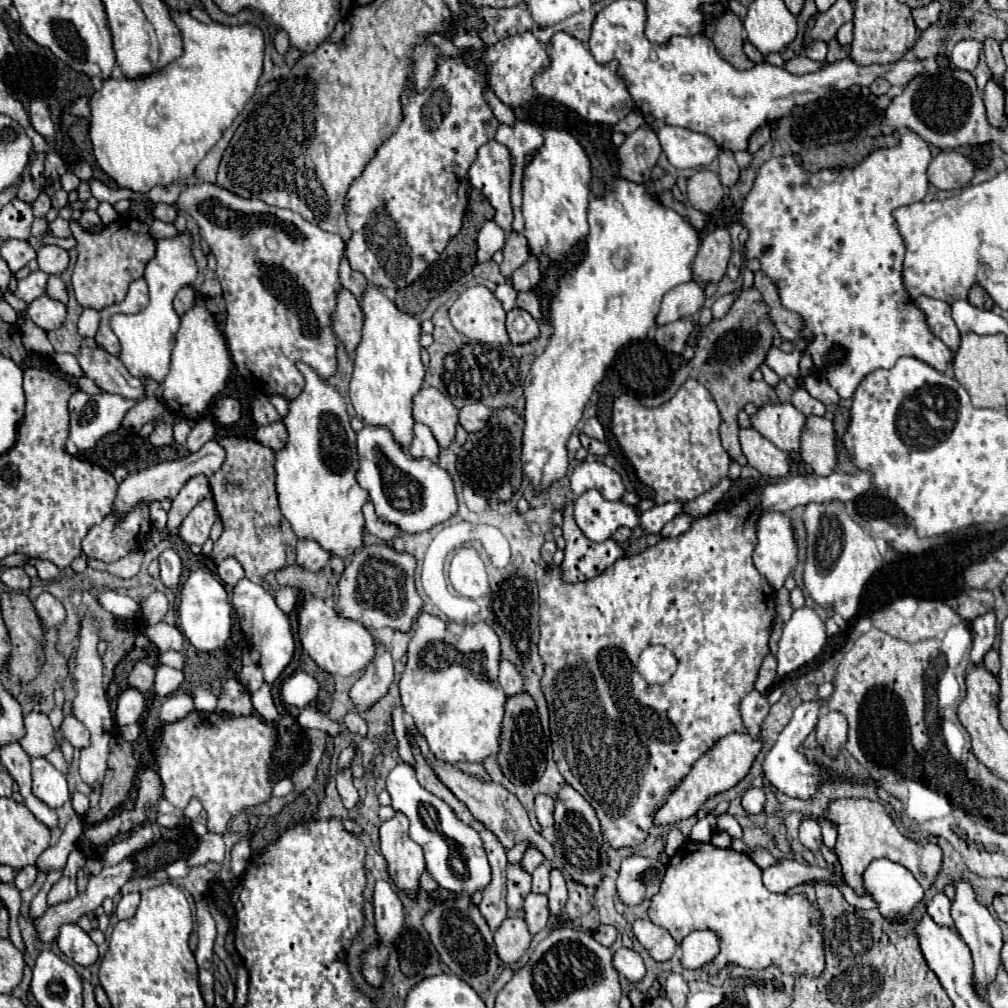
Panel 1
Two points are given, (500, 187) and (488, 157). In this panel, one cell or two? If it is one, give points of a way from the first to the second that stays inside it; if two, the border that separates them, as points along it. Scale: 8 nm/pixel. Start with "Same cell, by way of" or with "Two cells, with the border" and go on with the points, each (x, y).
Same cell, by way of (487, 175)

